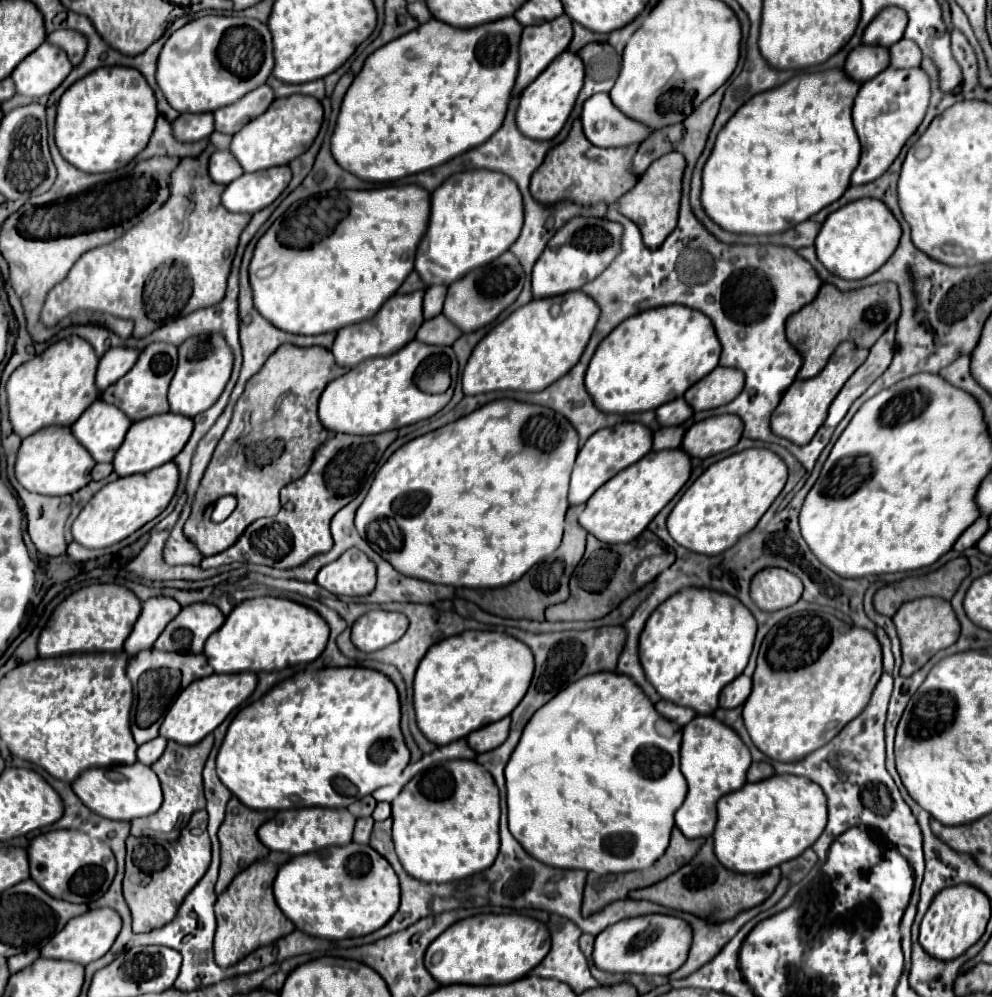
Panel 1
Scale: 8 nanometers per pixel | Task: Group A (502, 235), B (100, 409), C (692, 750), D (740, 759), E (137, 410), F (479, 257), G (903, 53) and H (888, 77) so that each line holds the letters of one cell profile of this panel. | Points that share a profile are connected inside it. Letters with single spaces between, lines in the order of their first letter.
A F
B
C D
E
G
H

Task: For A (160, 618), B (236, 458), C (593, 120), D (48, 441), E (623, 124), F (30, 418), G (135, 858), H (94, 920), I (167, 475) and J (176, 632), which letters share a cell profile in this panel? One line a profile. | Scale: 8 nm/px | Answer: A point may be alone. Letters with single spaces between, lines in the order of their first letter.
A
B
C E
D
F
G
H
I
J

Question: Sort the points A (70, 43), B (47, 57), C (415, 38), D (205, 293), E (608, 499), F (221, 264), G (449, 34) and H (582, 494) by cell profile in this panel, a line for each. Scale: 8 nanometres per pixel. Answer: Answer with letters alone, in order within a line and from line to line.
A
B
C G
D F
E
H

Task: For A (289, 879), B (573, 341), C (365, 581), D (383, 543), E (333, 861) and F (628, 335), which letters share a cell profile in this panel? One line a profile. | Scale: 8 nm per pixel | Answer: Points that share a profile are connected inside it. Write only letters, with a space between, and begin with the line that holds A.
A E
B
C
D
F

